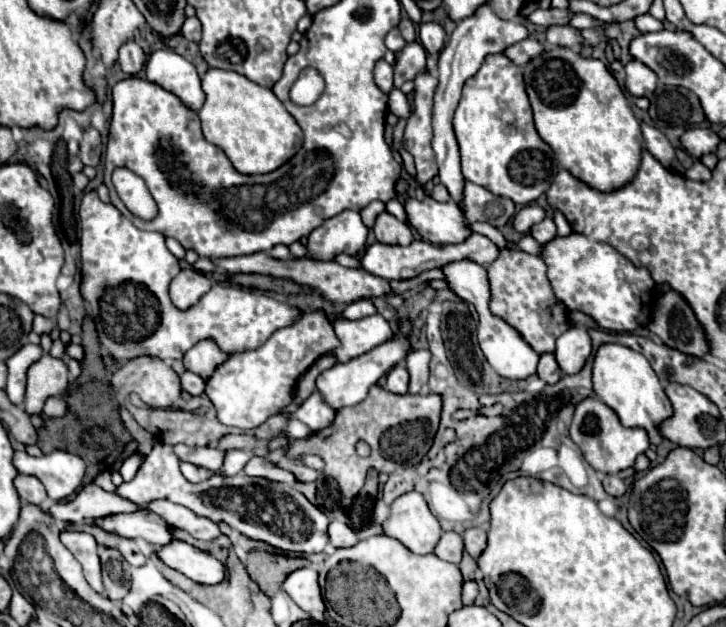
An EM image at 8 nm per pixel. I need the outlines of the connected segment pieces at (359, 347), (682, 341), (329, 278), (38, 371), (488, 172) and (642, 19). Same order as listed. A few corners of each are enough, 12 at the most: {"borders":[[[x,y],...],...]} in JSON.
{"borders":[[[380,314],[338,318],[338,362],[366,354],[394,334]],[[676,290],[658,300],[648,328],[688,356],[710,352],[702,324]],[[264,252],[220,258],[226,272],[292,280],[332,304],[388,292],[362,268]],[[44,354],[28,370],[24,410],[42,414],[68,388],[66,364]],[[490,54],[454,114],[468,182],[530,204],[558,174],[522,68]],[[650,14],[636,18],[640,32],[662,30],[664,24]]]}

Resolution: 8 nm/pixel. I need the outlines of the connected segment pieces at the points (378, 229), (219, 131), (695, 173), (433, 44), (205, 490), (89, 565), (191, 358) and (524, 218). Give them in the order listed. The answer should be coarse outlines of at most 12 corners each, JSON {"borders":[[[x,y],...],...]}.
{"borders":[[[382,212],[374,234],[382,244],[408,246],[414,236],[406,222]],[[202,78],[208,142],[240,174],[288,162],[304,134],[270,88]],[[696,162],[686,170],[690,180],[706,182],[710,180],[710,170]],[[422,22],[418,30],[420,44],[428,54],[444,46],[446,32],[436,22]],[[156,442],[116,494],[170,500],[282,552],[322,552],[328,518],[288,484],[192,484]],[[62,532],[60,540],[82,564],[84,578],[102,594],[94,536]],[[198,342],[184,354],[186,370],[210,378],[222,354],[214,342]],[[536,204],[524,206],[514,216],[516,232],[526,234],[546,218]]]}

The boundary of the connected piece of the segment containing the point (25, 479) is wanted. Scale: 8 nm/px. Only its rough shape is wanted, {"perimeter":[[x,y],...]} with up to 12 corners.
{"perimeter":[[36,476],[14,480],[22,502],[46,502],[46,488]]}

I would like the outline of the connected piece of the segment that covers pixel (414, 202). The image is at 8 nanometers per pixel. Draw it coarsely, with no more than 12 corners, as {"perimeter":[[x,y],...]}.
{"perimeter":[[406,198],[408,222],[438,246],[472,230],[456,202]]}

